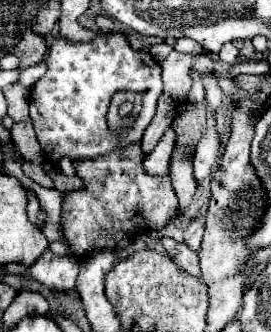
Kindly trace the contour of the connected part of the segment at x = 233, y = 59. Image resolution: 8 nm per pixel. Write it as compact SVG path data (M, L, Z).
M230 42L230 44L224 44L224 46L222 46L222 50L218 52L218 56L220 56L220 60L226 62L226 64L236 64L236 62L240 60L240 50Z

